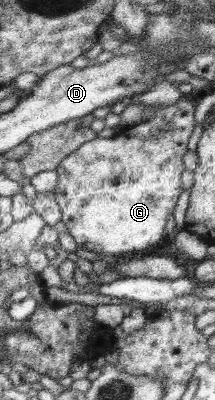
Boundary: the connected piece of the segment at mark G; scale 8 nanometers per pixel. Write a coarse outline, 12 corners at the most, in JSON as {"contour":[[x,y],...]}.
{"contour":[[195,106],[81,143],[53,193],[77,246],[163,242]]}

